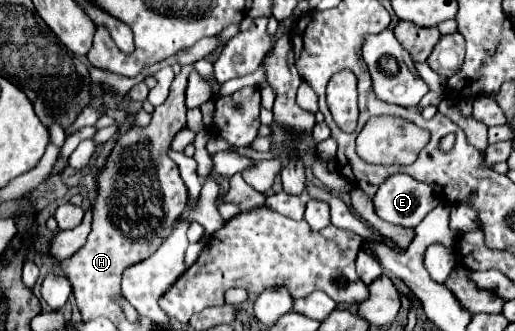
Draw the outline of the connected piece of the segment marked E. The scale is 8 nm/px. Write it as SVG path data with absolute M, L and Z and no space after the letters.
M405 173L389 175L377 189L375 213L393 225L417 227L425 215L439 205L433 189Z

